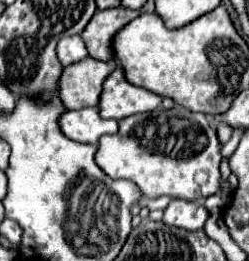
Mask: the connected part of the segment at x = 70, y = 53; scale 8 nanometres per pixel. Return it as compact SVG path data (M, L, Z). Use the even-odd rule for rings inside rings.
M75 35L75 37L67 37L67 39L61 39L61 41L59 41L57 55L59 55L61 65L67 67L67 65L71 65L71 63L77 63L77 61L85 59L85 57L87 57L87 49L85 49L81 37Z

